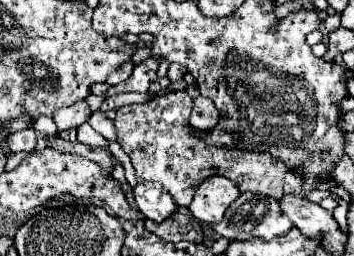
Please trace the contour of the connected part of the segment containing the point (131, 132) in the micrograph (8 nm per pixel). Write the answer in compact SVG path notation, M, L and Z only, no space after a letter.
M177 90L147 104L131 104L117 110L113 122L117 128L119 144L131 156L137 178L163 184L173 202L181 208L189 206L197 186L215 174L231 178L241 192L263 194L279 200L283 196L283 178L287 172L285 162L273 158L269 152L205 146L201 138L191 132L191 108L193 98L185 90Z

